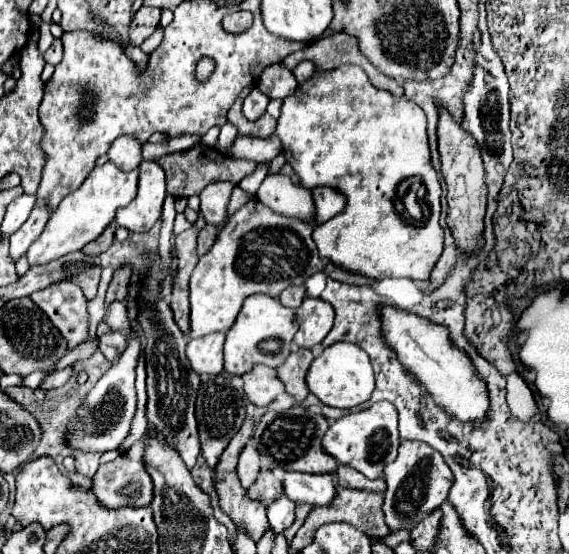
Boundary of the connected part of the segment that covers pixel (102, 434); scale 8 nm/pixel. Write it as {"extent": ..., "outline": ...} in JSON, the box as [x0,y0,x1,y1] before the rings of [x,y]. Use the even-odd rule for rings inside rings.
{"extent":[66,303,140,453],"outline":[[[116,303],[108,307],[108,317],[106,323],[110,329],[118,329],[124,333],[128,339],[128,347],[124,355],[112,365],[112,369],[88,391],[82,407],[78,407],[76,417],[66,423],[66,445],[84,453],[104,453],[118,449],[124,439],[130,435],[130,425],[136,413],[136,389],[134,389],[134,379],[136,379],[136,361],[140,353],[140,335],[132,329],[128,315],[126,315],[126,305]]]}

